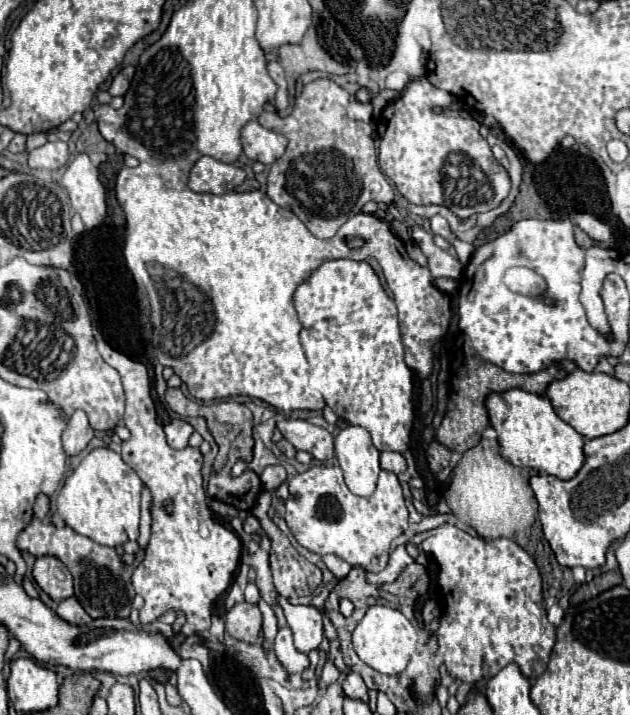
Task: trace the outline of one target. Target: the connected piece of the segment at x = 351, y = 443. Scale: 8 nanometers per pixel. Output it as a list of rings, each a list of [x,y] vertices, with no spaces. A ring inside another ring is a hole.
[[[346,426],[334,440],[334,454],[350,492],[370,496],[380,472],[380,452],[374,448],[370,434],[362,426]]]

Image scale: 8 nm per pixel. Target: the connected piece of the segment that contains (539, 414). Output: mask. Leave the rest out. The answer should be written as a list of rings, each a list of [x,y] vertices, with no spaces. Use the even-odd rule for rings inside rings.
[[[514,388],[508,392],[490,394],[486,406],[490,414],[490,426],[498,432],[502,456],[506,456],[514,466],[534,468],[560,480],[574,478],[576,472],[582,468],[584,438],[554,412],[546,396]]]

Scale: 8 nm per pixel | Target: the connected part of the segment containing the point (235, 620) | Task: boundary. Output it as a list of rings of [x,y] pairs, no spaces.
[[[236,604],[226,614],[226,632],[244,642],[256,642],[258,632],[262,628],[262,612],[256,604]]]

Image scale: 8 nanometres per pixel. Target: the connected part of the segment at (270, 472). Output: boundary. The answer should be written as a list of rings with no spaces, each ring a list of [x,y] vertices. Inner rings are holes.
[[[268,466],[264,468],[264,472],[260,474],[260,480],[262,480],[262,488],[268,490],[268,492],[274,492],[284,480],[286,480],[286,470],[282,466]]]

